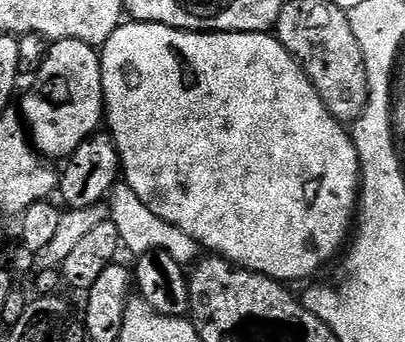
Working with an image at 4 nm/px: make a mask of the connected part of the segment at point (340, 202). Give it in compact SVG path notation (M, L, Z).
M125 21L104 42L99 56L104 82L106 127L108 123L107 130L121 156L122 175L125 180L128 178L127 190L138 193L142 202L151 211L158 213L158 217L190 233L190 237L197 239L205 252L215 253L238 267L281 281L310 278L343 249L344 242L348 239L348 230L351 227L353 230L358 200L362 195L360 157L349 128L330 113L316 87L309 81L303 66L280 44L275 34L259 31L179 31L161 23Z

